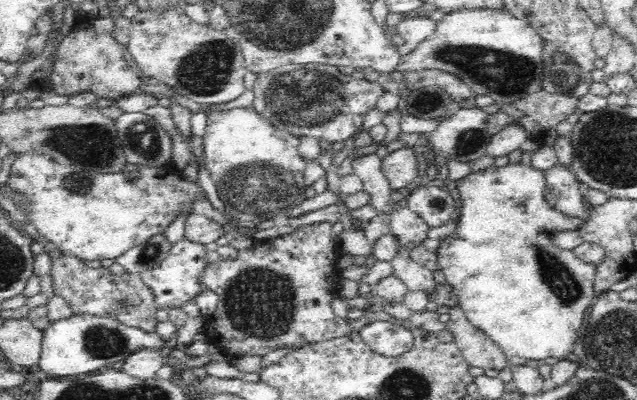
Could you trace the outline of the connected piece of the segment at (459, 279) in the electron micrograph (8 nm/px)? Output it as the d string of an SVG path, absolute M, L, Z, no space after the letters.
M509 163L504 167L488 167L486 171L480 173L470 173L462 179L458 180L453 186L453 190L458 199L458 212L456 214L456 228L450 236L446 237L440 242L440 248L437 252L438 264L444 273L445 283L455 289L457 293L459 306L464 310L466 319L470 321L474 327L477 327L484 335L488 336L496 345L500 346L500 350L507 357L520 357L526 360L536 360L543 362L543 360L550 357L563 361L568 357L569 353L574 351L576 341L580 337L580 329L584 323L584 313L589 309L592 299L597 295L594 291L595 271L596 266L584 263L578 259L572 251L566 251L556 247L551 242L551 237L562 230L576 230L578 231L583 224L580 220L572 220L566 216L562 216L556 210L550 208L544 202L544 174L536 171L531 165L524 165L520 163Z

